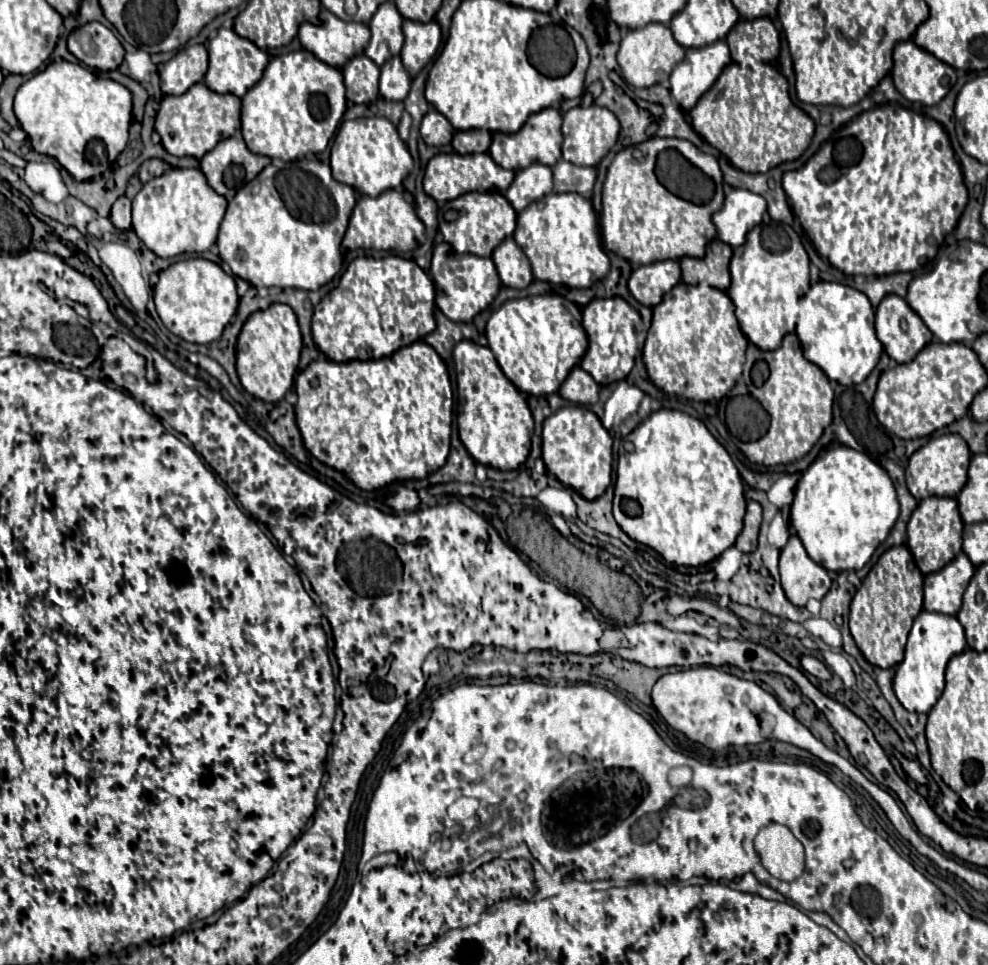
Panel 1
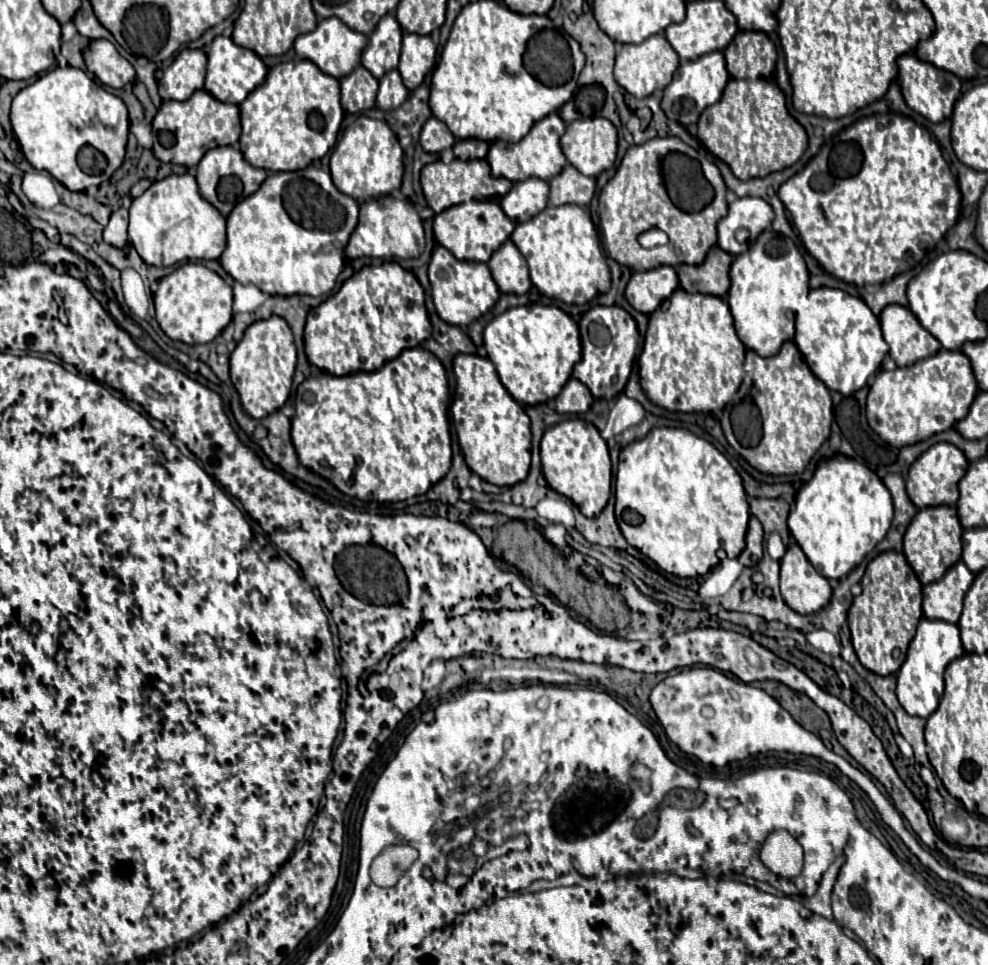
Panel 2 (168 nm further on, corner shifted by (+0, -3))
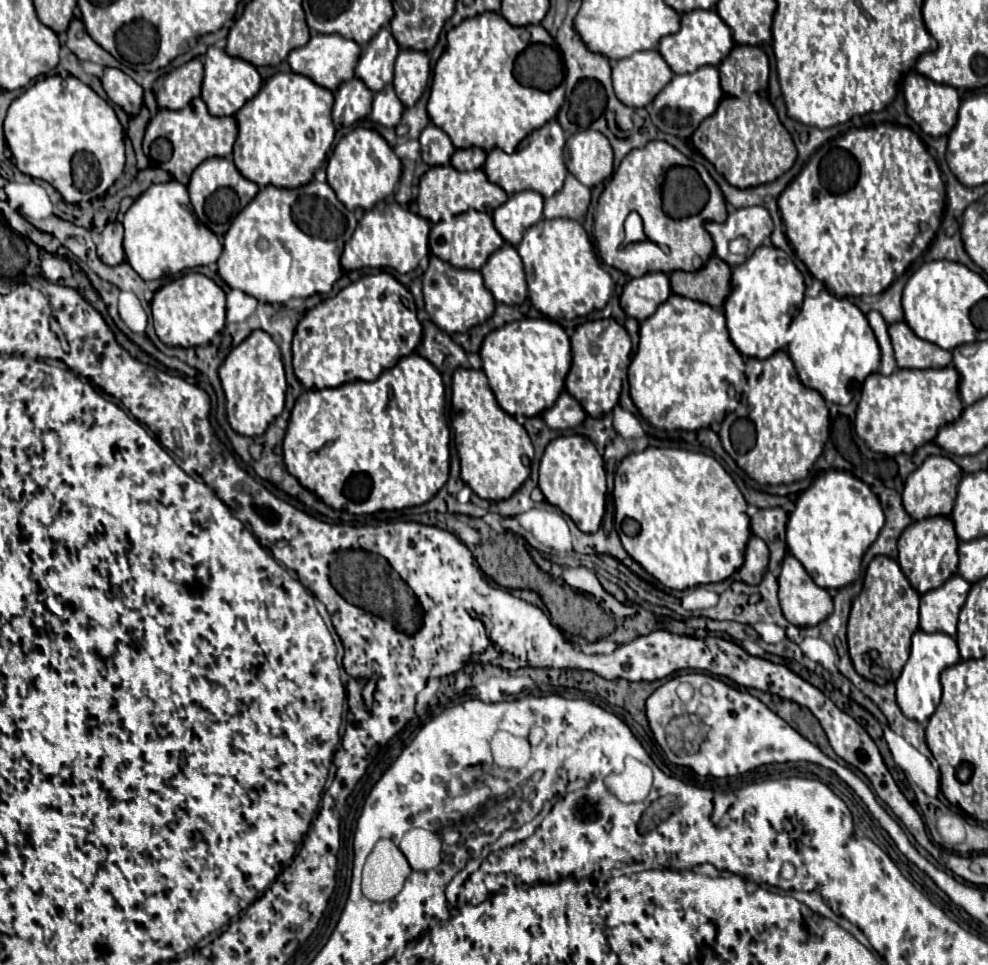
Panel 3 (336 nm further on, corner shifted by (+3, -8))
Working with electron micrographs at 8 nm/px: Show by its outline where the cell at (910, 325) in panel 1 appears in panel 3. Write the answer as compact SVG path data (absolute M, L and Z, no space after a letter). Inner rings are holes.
M905 322L889 326L889 336L899 368L945 368L951 364L951 352L921 340Z

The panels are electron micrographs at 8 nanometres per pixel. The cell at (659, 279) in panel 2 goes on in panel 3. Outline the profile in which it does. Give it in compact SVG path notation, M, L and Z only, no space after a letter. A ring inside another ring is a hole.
M663 272L645 274L641 278L631 278L621 294L621 308L627 316L639 322L649 318L659 304L671 296L669 276Z

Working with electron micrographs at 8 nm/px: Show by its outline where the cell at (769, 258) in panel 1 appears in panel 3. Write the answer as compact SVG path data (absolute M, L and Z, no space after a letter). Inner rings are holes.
M767 244L767 246L759 246L741 266L733 268L733 278L731 278L731 294L725 300L723 312L727 318L727 330L731 336L731 342L735 344L735 348L743 354L743 356L751 356L751 358L769 358L771 354L775 354L777 350L785 349L789 342L793 340L793 332L791 332L791 320L797 314L805 299L806 285L801 272L797 270L797 266L793 264L793 260L779 248Z

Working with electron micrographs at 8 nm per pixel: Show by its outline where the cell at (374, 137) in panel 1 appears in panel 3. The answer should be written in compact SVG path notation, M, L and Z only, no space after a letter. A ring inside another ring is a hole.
M355 128L351 134L343 136L327 162L327 184L349 210L355 210L357 206L371 210L379 200L395 192L399 176L401 162L391 146L375 130L367 128Z

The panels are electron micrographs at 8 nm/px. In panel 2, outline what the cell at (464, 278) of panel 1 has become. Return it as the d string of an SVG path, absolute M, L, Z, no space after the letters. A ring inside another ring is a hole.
M436 247L432 253L432 261L428 265L428 277L432 285L432 299L438 315L450 325L464 327L484 315L500 297L498 285L492 281L492 273L486 263L476 261L460 261L448 249Z

